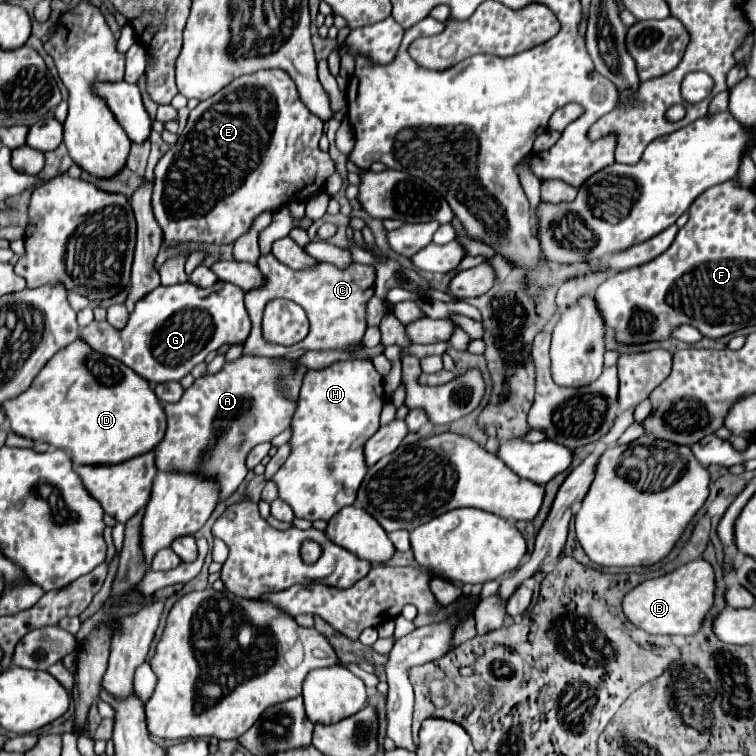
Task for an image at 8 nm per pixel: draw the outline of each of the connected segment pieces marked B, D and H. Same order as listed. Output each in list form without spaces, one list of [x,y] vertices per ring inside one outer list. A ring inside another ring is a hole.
[[[692,560],[684,564],[682,568],[638,584],[634,590],[630,590],[624,596],[624,614],[630,622],[634,622],[638,628],[646,630],[648,634],[680,634],[680,636],[692,636],[700,626],[704,624],[704,618],[714,606],[714,570],[706,560]]]
[[[82,340],[68,344],[56,356],[52,356],[44,370],[40,370],[40,374],[34,378],[32,386],[22,392],[20,398],[4,402],[2,410],[10,420],[12,432],[68,450],[76,464],[126,462],[140,454],[152,452],[162,442],[166,430],[166,414],[150,382],[140,378],[134,370],[116,362],[114,358],[90,350],[90,346],[86,346]]]
[[[340,360],[324,370],[308,370],[298,398],[298,408],[292,418],[292,454],[282,464],[282,468],[274,474],[274,482],[278,484],[280,498],[288,502],[296,514],[296,518],[306,520],[330,520],[344,506],[354,504],[356,492],[366,476],[364,462],[364,442],[378,430],[380,410],[384,404],[382,376],[376,372],[370,360]]]

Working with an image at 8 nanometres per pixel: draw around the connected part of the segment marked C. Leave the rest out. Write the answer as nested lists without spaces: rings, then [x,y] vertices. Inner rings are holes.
[[[272,254],[260,256],[258,268],[264,274],[264,286],[246,292],[246,310],[252,322],[252,332],[244,344],[244,354],[260,354],[260,356],[286,356],[296,350],[350,350],[362,342],[366,332],[366,304],[374,296],[376,270],[374,266],[350,264],[346,268],[338,268],[330,262],[316,262],[314,270],[292,270],[276,260]],[[288,298],[300,304],[310,320],[310,332],[304,340],[292,346],[280,346],[264,342],[260,336],[260,318],[268,300]]]

